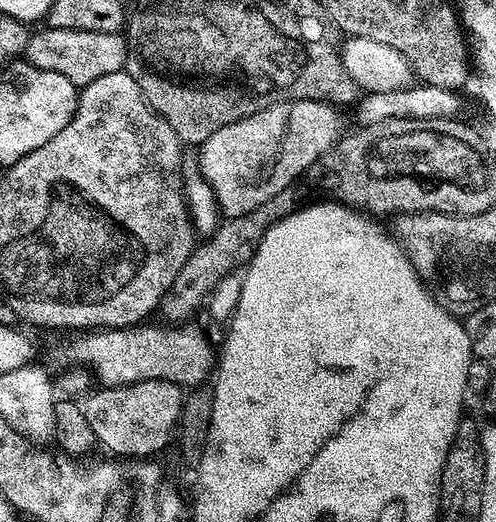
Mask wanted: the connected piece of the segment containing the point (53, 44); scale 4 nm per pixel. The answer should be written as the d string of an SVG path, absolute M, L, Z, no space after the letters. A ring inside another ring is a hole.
M45 27L29 37L25 48L27 61L39 69L54 70L70 79L78 88L84 87L103 74L121 71L127 63L127 39L118 32L54 29Z

